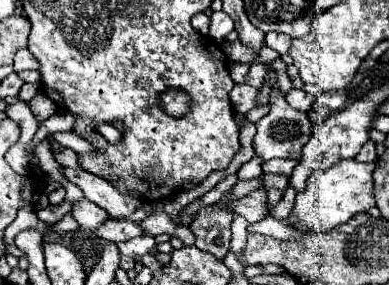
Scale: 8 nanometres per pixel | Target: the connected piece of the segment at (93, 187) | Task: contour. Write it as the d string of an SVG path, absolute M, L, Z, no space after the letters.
M63 168L63 172L65 172L67 180L71 180L73 184L77 184L83 190L87 200L105 208L109 212L109 216L115 220L131 216L135 210L139 210L145 204L139 196L121 194L113 184L109 184L109 180L103 180L85 170Z

